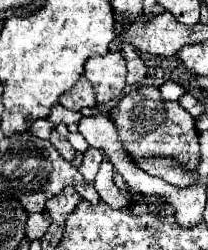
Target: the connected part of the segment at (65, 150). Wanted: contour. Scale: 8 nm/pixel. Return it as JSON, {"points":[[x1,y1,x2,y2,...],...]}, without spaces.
{"points":[[52,129,52,133,50,133,50,141,52,141,52,145,58,149,58,153,68,161,68,163,72,163,74,165,74,157,76,157,76,151,74,151,74,147,56,131,56,129]]}

